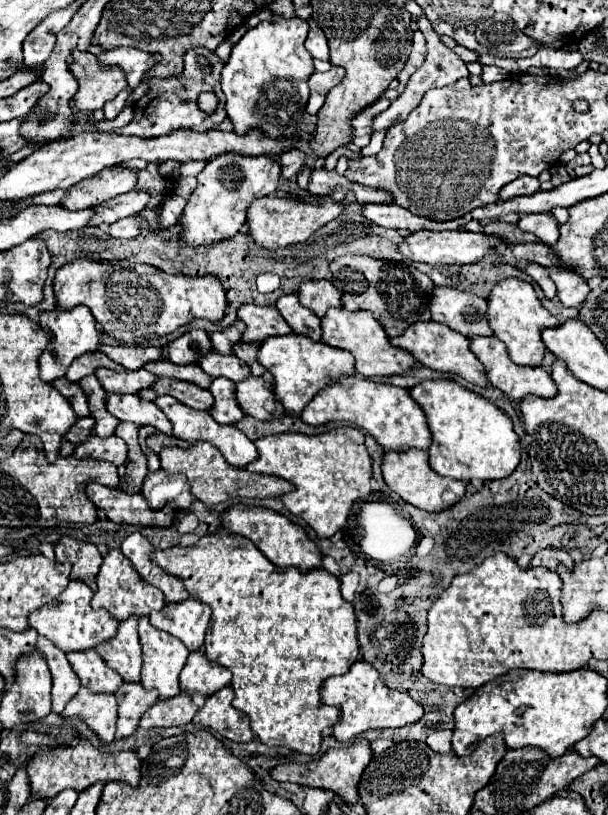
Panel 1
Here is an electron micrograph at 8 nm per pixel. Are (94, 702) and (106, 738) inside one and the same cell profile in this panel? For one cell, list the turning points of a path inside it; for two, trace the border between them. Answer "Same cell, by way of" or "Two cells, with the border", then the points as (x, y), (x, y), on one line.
Same cell, by way of (106, 708), (105, 734)

